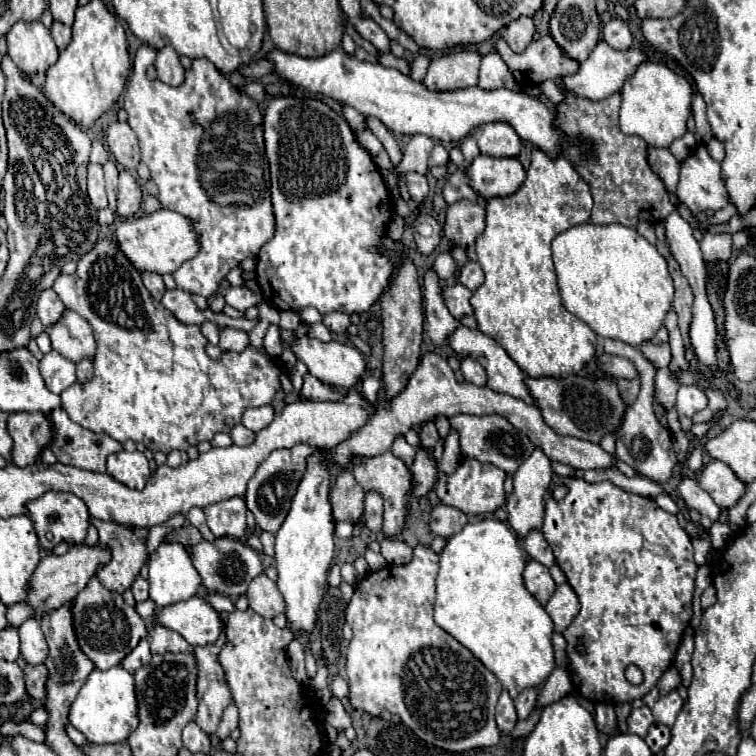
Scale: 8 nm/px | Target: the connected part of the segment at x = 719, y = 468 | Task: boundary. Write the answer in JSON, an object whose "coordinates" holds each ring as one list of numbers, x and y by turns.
{"coordinates":[[711,460,703,466,697,482,719,508,731,508,745,492,745,484,737,480,727,464,721,464,717,460]]}

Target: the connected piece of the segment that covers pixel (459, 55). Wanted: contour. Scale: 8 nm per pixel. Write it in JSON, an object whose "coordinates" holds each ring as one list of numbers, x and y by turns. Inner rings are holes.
{"coordinates":[[459,50,435,58,427,70,423,84,429,90,457,90,477,86,481,54,475,50]]}

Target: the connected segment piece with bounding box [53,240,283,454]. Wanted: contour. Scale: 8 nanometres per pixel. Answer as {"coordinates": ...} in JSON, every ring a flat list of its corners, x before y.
{"coordinates":[[101,240,101,248,93,248,81,258,81,272,71,276,57,276,53,290,61,302,83,316,95,334,97,352,95,352,95,376,87,382,77,382,61,394,63,410,73,422,93,432,107,432,111,438,125,442,143,442,151,452,161,450,169,454,171,450,187,450,199,442,211,440,217,432,231,432,235,424,241,422,241,414,247,408,257,408,269,404,273,394,281,388,279,370,283,366,269,364,267,356,253,346,247,346,243,352,223,352,219,362,203,354,203,334,195,324,179,322,169,310,153,300,145,286,141,284,141,272,117,252,113,240]]}

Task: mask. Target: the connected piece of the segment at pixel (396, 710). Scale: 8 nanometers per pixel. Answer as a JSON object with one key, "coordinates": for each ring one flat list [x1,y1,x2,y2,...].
{"coordinates":[[417,546,409,564,385,566,355,586,355,594,345,612,347,624,353,630,345,664,349,698,353,708,365,710,371,716,379,716,383,708,391,714,399,714,421,740,437,748,449,752,491,748,501,738,501,732,495,726,495,704,503,686,463,644,433,622,437,568,437,554,427,546]]}

